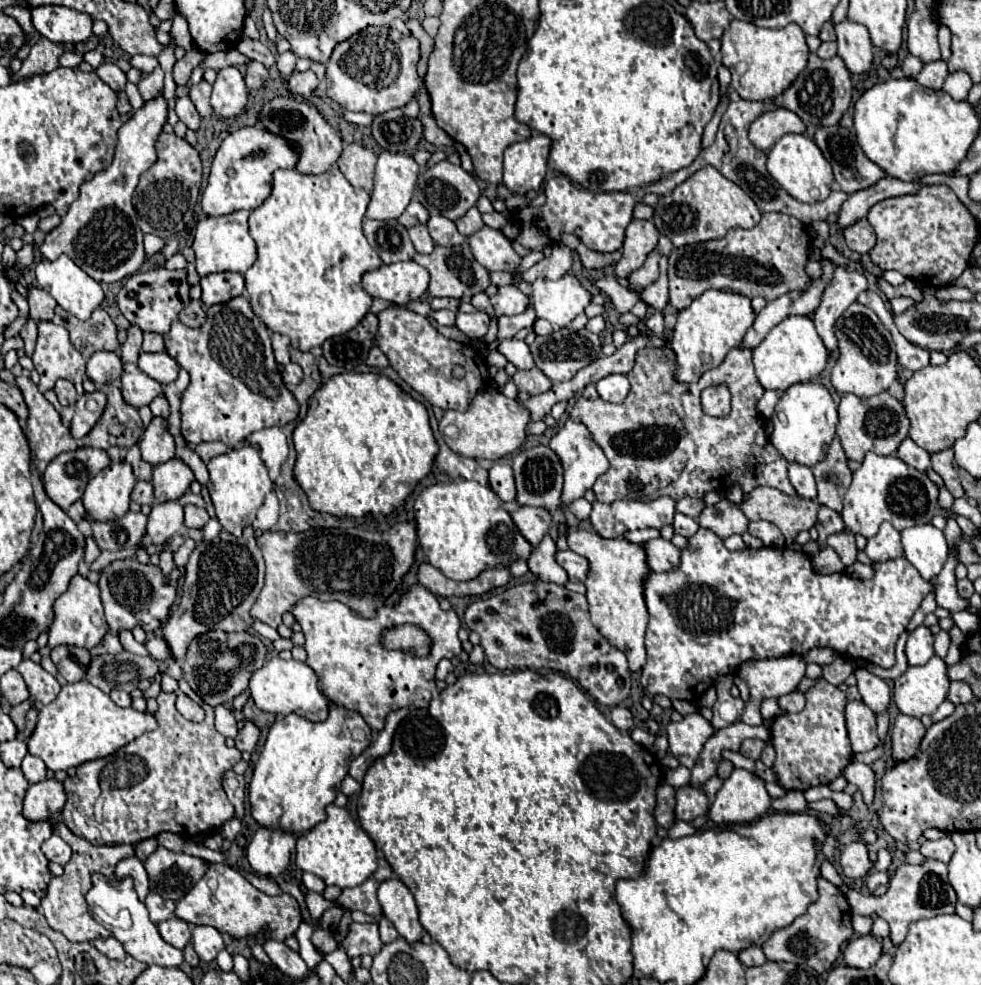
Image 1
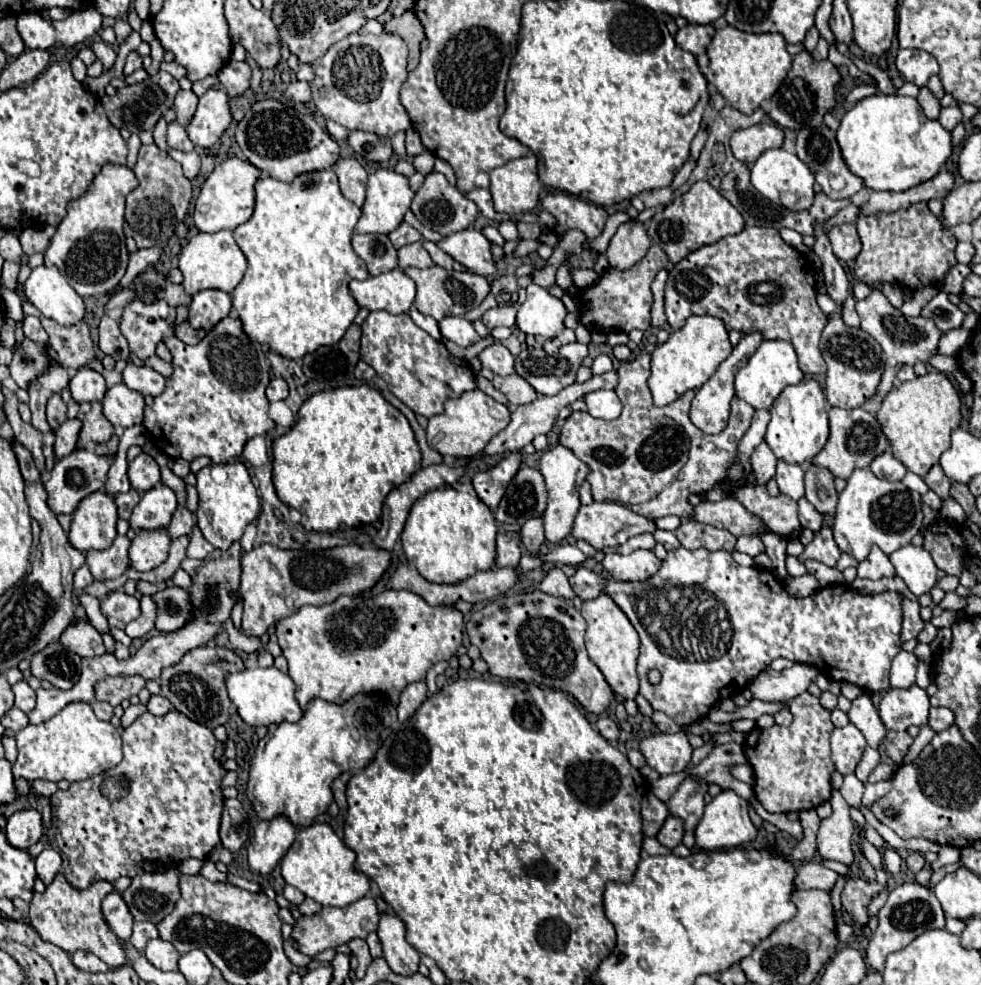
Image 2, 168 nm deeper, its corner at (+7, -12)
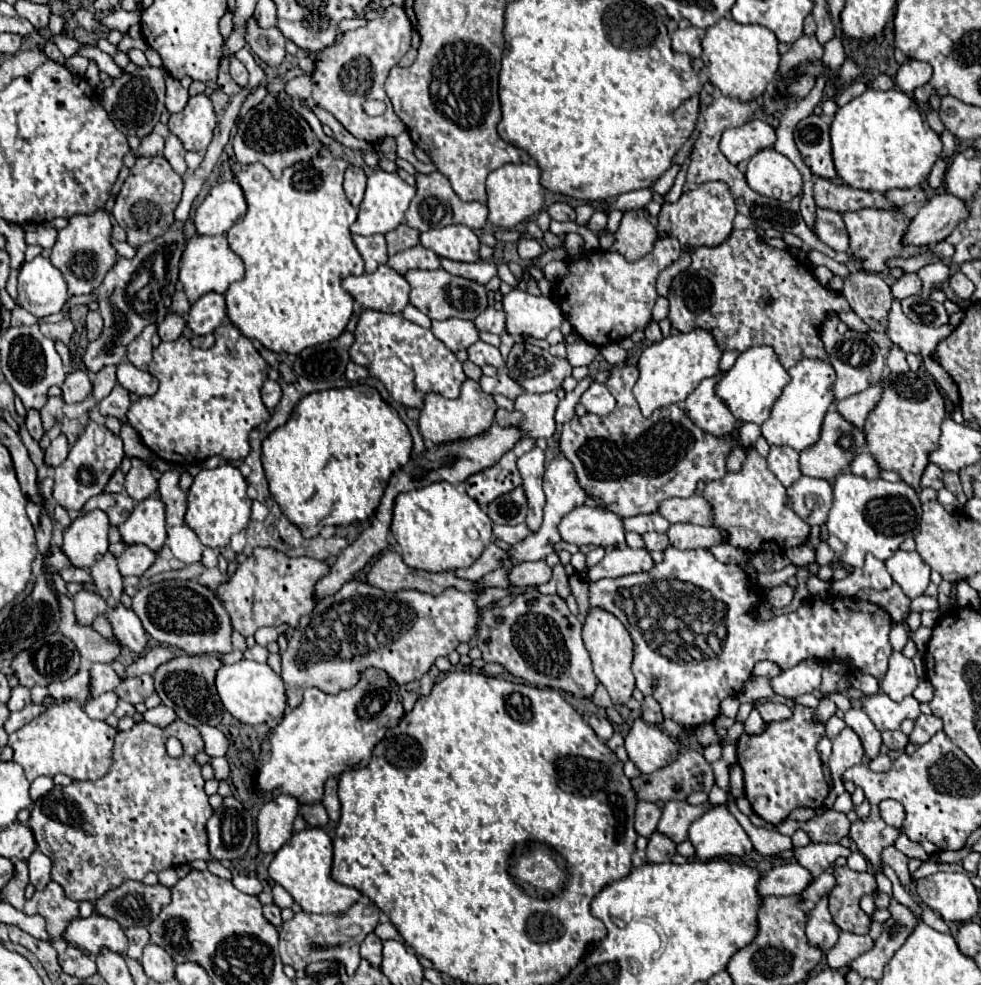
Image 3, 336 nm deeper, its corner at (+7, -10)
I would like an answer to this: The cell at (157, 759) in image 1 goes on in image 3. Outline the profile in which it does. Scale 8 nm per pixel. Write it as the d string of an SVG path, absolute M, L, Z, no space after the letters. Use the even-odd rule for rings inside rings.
M175 720L171 726L157 728L149 722L135 724L129 732L115 736L111 752L109 772L93 782L73 782L69 786L55 786L49 794L33 802L29 822L43 828L45 842L53 856L51 880L57 882L69 900L97 900L105 892L117 888L123 880L143 880L147 872L159 874L165 868L189 864L193 860L209 860L205 822L211 818L213 808L209 806L203 790L201 766L193 762L193 756L203 750L203 738L197 728L187 726L183 720ZM175 736L183 744L181 758L169 758L165 752L165 740Z

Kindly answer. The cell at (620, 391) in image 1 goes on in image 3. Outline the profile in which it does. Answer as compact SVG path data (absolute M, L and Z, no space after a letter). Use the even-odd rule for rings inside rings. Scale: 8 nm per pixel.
M591 382L591 386L583 392L581 400L579 400L587 412L591 414L599 414L599 416L605 416L609 412L613 412L615 408L615 400L613 396L609 394L609 390L605 388L605 384L599 384L599 382Z

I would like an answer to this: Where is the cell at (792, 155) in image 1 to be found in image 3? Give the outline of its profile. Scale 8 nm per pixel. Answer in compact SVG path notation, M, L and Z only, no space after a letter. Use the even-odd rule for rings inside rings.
M773 148L759 150L749 160L745 178L747 184L763 196L773 196L773 188L779 188L781 202L787 202L793 196L801 194L803 188L803 178L799 170L793 166L793 162L787 156L779 154Z

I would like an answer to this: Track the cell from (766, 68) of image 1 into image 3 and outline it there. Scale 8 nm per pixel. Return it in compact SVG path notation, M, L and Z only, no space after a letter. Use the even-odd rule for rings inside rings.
M731 18L719 20L715 26L707 28L707 34L701 42L703 54L707 54L708 81L721 90L723 96L749 102L759 98L769 84L775 82L779 68L777 38L759 24L737 24Z

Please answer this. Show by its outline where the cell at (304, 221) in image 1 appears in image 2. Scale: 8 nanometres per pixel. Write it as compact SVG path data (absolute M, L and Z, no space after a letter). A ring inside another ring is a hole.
M333 170L307 172L289 184L261 174L255 184L255 212L233 232L237 246L249 262L243 280L233 290L233 308L239 312L243 330L251 340L267 344L283 358L299 360L305 354L311 354L321 346L337 344L343 338L343 332L347 332L359 312L359 306L349 292L349 282L353 278L369 278L367 266L351 246L359 216L361 208L341 194Z

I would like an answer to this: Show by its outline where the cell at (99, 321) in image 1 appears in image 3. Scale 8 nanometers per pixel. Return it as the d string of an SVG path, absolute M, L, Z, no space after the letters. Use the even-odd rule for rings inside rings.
M63 318L61 322L55 322L55 324L41 324L41 330L47 338L61 340L63 344L69 344L69 338L73 334L73 324L69 318Z

